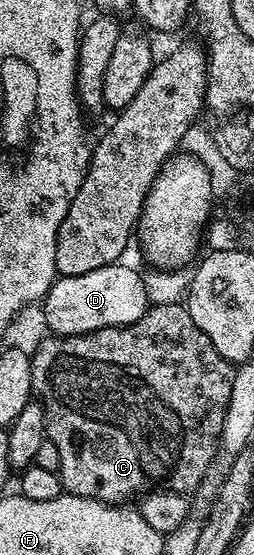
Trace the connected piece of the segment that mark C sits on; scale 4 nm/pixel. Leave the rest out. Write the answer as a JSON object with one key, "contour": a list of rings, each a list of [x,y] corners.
{"contour":[[[182,302],[178,303],[156,303],[148,309],[136,323],[124,323],[118,327],[98,327],[96,331],[86,333],[55,333],[50,337],[46,337],[40,341],[40,347],[31,355],[31,390],[34,398],[43,407],[43,426],[45,428],[46,438],[53,441],[53,445],[57,445],[57,453],[61,453],[61,465],[58,469],[58,477],[63,482],[63,490],[68,495],[80,495],[86,499],[100,499],[102,503],[118,504],[120,501],[131,501],[136,497],[142,496],[144,493],[150,493],[156,489],[166,489],[169,491],[178,491],[180,493],[191,493],[196,489],[202,488],[203,478],[207,475],[207,470],[211,467],[211,462],[217,459],[219,448],[219,435],[222,433],[222,423],[225,421],[226,409],[230,401],[231,379],[233,374],[233,365],[225,357],[221,357],[221,353],[217,353],[217,349],[213,345],[213,341],[209,341],[209,337],[205,337],[205,333],[201,333],[201,329],[197,329],[197,325],[193,325],[193,317],[189,317],[186,306]]]}

